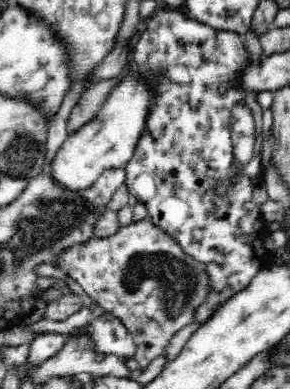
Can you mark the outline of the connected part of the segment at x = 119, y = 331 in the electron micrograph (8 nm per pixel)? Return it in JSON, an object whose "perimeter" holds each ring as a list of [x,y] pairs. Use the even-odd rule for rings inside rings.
{"perimeter":[[[109,311],[102,315],[96,315],[92,321],[84,327],[76,327],[68,333],[69,340],[75,340],[80,336],[86,336],[92,340],[94,352],[106,357],[115,355],[123,363],[135,357],[136,344],[133,335],[127,327]]]}

